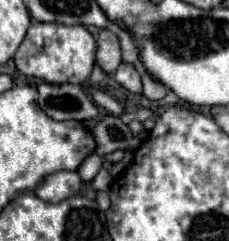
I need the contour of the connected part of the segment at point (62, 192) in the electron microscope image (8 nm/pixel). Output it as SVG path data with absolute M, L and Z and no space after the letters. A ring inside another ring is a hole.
M58 171L44 179L44 183L36 189L36 195L44 201L58 203L60 199L68 199L82 189L82 179L76 171Z

